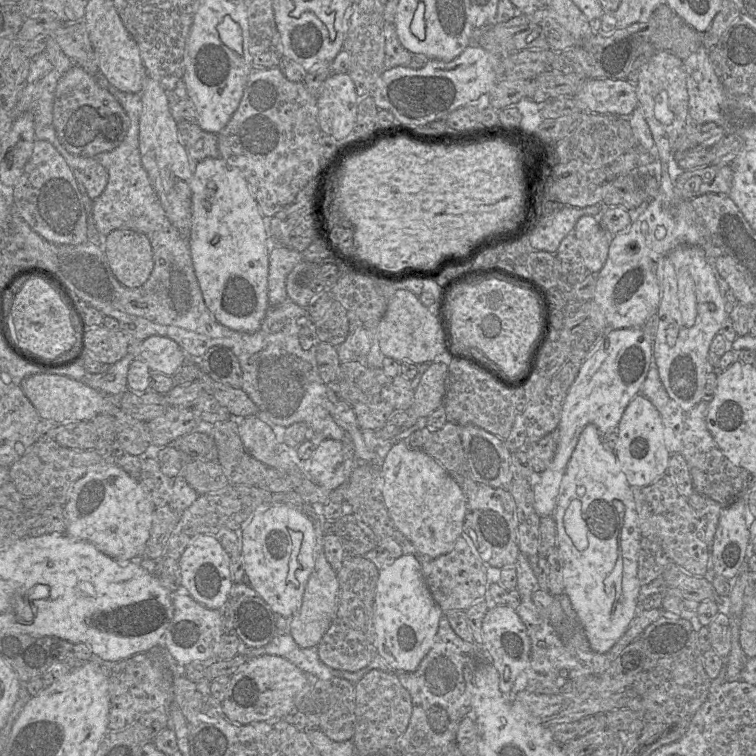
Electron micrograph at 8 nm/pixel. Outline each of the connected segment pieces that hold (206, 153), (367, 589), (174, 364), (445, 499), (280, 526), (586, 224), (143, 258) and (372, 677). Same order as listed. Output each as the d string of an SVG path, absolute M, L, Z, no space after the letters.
M177 122L178 134L182 145L193 162L209 157L220 157L218 134L204 131L197 123Z
M347 554L338 570L339 601L337 614L317 645L320 660L333 669L358 671L366 667L378 653L374 629L376 565L365 556Z
M159 335L143 340L138 358L143 360L150 370L160 371L169 376L173 376L189 359L175 341Z
M400 441L391 448L385 459L381 462L381 471L383 477L382 494L389 516L392 519L395 527L415 546L417 551L422 555L435 558L450 552L454 548L457 538L463 532L467 498L463 493L462 489L460 488L460 486L449 475L446 469L433 457L431 457L424 451L410 447L406 441Z
M261 506L239 532L241 554L249 585L275 613L291 618L300 608L315 565L314 522L297 508Z
M590 215L578 219L573 233L578 242L578 254L587 270L598 274L606 262L613 236L603 227L600 217Z
M117 229L103 239L103 250L115 278L125 287L137 288L149 278L153 251L146 235L131 229Z
M372 669L356 684L356 727L352 738L358 752L371 752L395 747L408 727L412 715L412 699L396 673Z

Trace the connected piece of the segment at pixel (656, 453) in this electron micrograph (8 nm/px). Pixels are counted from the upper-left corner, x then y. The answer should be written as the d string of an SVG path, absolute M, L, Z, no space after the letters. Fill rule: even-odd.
M641 393L634 396L624 410L617 427L618 437L614 453L632 488L648 486L667 474L671 454L665 445L662 418L647 397Z

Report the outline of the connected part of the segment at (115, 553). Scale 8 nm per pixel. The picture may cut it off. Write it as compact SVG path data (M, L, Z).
M98 463L90 467L72 486L64 504L66 534L75 539L86 540L103 552L120 561L142 556L151 534L155 505L138 479L131 477L116 463Z

